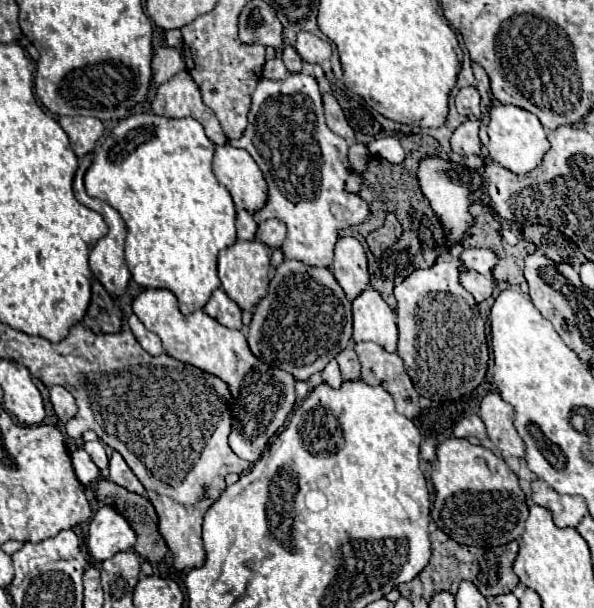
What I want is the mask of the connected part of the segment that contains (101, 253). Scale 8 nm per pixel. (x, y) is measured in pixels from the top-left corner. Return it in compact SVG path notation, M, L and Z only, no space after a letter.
M93 152L87 154L87 156L79 162L79 170L77 170L75 178L73 178L73 192L75 192L75 198L77 198L83 206L99 212L99 214L105 218L105 222L107 222L107 226L109 226L109 234L103 236L103 238L95 244L95 248L93 248L91 254L89 254L89 264L91 264L91 272L93 272L93 274L97 276L97 280L105 286L105 290L107 290L111 296L121 296L121 294L125 292L125 288L127 288L129 278L131 278L129 268L127 268L127 264L125 264L125 256L123 256L123 244L125 244L125 232L127 232L127 230L125 230L123 218L119 216L119 212L117 212L115 208L111 208L111 206L109 206L107 202L103 202L103 200L91 198L91 196L85 192L83 176L85 176L85 172L87 172L87 168L91 166L91 162L93 162Z

